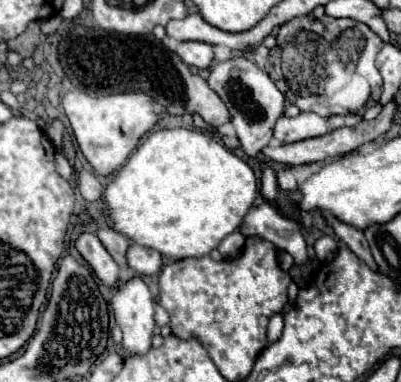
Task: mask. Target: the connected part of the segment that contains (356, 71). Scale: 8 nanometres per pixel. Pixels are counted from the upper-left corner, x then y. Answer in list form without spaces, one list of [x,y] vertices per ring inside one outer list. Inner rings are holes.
[[[302,16],[280,26],[276,40],[280,48],[280,72],[288,84],[284,96],[302,112],[316,112],[326,118],[332,114],[360,114],[374,102],[376,88],[382,88],[380,72],[374,66],[382,40],[362,22],[346,18],[316,20],[312,16]],[[354,84],[356,102],[350,102],[350,86],[354,88]]]

